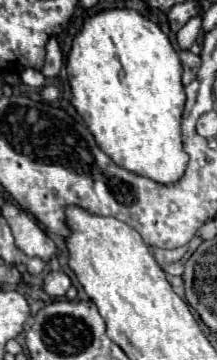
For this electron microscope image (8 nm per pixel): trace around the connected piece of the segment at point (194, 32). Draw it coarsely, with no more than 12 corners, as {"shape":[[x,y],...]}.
{"shape":[[200,16],[178,30],[180,50],[190,50],[200,32]]}

